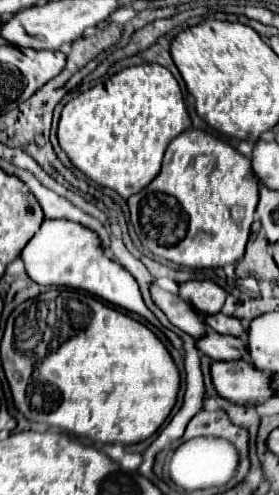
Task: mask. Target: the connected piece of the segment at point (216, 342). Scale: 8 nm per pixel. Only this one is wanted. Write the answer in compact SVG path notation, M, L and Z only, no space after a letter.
M208 328L206 336L198 340L198 350L216 362L228 362L244 358L248 354L248 342L244 338L216 334L212 328Z

